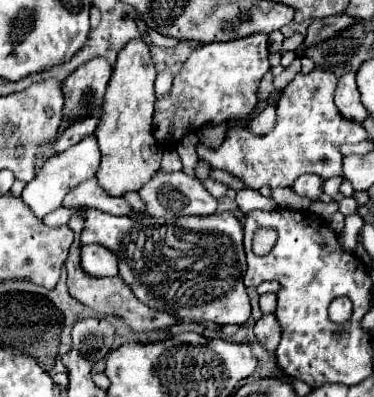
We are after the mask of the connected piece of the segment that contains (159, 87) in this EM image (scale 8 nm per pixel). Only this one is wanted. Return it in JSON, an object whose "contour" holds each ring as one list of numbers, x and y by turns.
{"contour":[[169,68,161,70,157,74,157,80,155,80,155,94,161,96,161,94,167,94,171,90,171,82,173,82,173,72]]}

